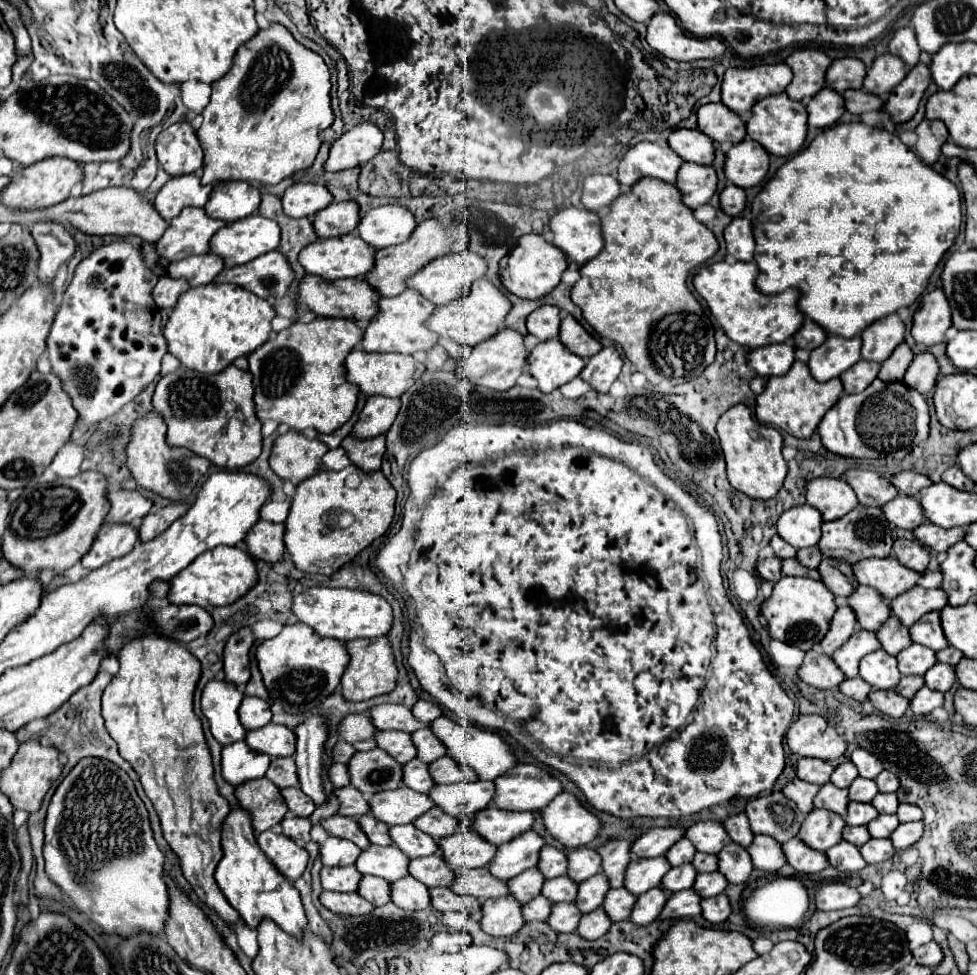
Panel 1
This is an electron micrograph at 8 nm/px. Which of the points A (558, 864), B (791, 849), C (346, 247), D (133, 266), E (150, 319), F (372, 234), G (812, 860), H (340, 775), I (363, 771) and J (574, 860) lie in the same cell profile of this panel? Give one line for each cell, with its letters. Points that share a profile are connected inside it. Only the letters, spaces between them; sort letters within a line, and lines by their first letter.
A
B G
C
D E
F
H
I
J

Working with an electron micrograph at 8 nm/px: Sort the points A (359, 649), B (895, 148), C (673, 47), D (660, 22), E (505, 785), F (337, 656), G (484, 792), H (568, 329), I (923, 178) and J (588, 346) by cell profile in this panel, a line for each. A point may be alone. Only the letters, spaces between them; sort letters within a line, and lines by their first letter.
A
B I
C D
E
F
G
H J

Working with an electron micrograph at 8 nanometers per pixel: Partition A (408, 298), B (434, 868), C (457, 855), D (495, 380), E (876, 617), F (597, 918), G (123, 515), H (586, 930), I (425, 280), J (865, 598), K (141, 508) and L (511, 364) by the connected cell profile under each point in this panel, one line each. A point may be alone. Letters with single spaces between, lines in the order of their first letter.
A
B
C
D L
E J
F H
G K
I

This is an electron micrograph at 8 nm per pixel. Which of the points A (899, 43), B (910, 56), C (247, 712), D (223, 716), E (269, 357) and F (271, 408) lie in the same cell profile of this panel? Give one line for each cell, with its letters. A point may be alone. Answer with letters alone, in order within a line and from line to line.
A B
C
D
E F

